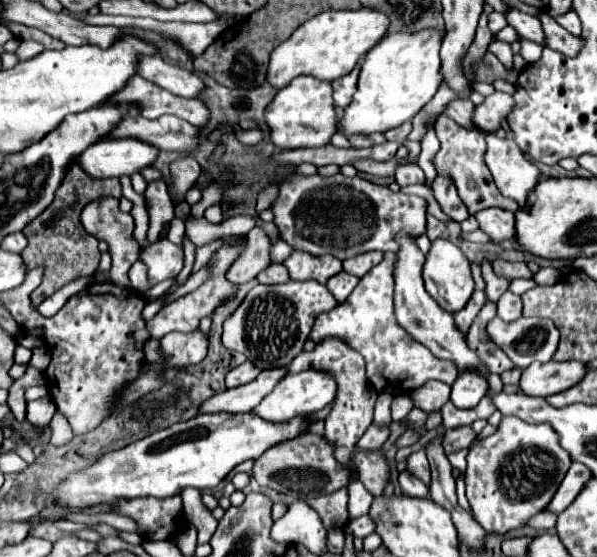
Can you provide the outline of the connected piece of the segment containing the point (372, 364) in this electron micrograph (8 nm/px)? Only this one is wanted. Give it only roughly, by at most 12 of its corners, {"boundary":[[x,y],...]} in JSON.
{"boundary":[[386,253],[342,305],[316,317],[310,339],[338,335],[364,355],[380,393],[430,379],[452,385],[436,359],[396,321]]}

